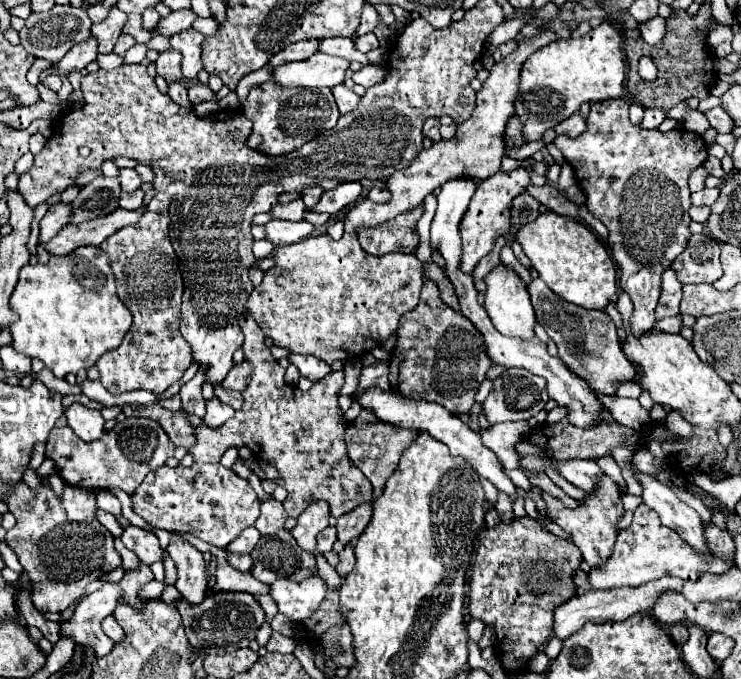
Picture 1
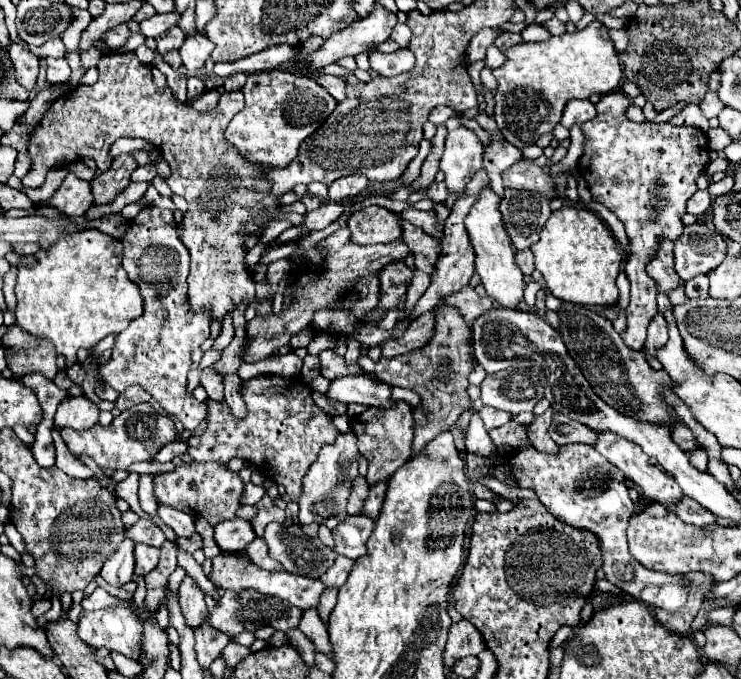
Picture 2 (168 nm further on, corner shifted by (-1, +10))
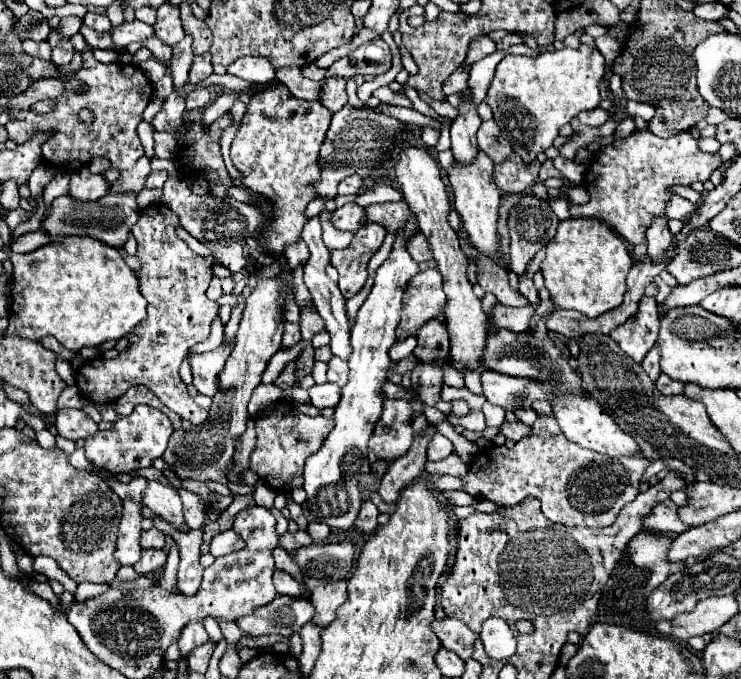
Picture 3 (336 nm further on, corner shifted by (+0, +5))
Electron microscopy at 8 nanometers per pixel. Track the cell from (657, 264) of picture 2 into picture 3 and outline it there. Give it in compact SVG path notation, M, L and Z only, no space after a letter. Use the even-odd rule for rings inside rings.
M653 220L653 224L647 230L647 256L653 258L653 262L665 262L665 254L671 246L673 234L667 228L665 220Z

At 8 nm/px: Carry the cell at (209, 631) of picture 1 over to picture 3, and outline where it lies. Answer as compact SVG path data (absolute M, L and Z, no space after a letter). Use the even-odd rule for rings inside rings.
M277 596L269 606L259 606L253 614L237 618L237 626L249 636L281 634L291 636L299 632L305 622L313 618L313 604L305 598Z

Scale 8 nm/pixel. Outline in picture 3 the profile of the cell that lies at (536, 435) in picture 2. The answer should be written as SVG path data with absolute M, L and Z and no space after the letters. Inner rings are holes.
M517 422L517 424L501 424L501 434L505 438L511 438L511 440L521 440L525 436L531 434L531 428L523 422Z

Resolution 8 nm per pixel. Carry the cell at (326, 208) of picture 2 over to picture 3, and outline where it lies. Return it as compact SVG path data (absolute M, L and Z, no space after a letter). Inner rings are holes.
M351 202L351 204L345 204L341 208L335 208L331 212L331 224L337 228L337 230L349 230L349 232L357 232L361 228L361 220L363 220L363 210Z

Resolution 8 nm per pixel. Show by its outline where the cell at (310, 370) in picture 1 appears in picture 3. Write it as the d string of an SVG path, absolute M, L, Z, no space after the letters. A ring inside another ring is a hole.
M333 356L333 358L329 360L327 380L329 380L329 382L335 382L335 384L339 384L339 386L345 386L347 376L349 376L347 362L345 362L345 360L341 360L341 358L337 358L337 356Z

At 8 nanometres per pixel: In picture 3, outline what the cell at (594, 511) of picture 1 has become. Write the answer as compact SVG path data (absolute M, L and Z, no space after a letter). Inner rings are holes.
M539 416L531 426L533 434L529 438L519 440L513 448L505 446L491 446L481 450L469 466L469 472L463 476L465 490L471 496L483 496L499 506L517 506L523 496L535 496L541 502L543 514L557 524L579 528L605 528L611 526L621 512L621 508L635 500L639 494L639 480L649 462L645 458L607 458L593 450L581 448L569 442L555 418Z

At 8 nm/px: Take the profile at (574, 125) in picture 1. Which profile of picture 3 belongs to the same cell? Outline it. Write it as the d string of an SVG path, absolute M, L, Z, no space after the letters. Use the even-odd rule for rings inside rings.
M597 108L597 110L585 110L585 112L581 112L577 116L577 120L581 124L585 124L585 126L603 126L603 122L609 120L609 114L605 110L601 110L601 108Z

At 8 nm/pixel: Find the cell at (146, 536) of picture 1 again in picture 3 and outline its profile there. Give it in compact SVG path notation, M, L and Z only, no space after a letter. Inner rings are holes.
M155 528L141 532L141 548L163 548L163 546L165 546L163 532Z

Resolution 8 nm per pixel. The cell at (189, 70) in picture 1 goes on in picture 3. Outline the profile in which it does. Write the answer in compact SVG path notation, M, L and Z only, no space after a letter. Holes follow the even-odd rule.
M207 52L207 54L195 56L195 60L191 64L191 70L189 70L189 82L201 82L211 72L213 72L213 68L211 68L211 54Z

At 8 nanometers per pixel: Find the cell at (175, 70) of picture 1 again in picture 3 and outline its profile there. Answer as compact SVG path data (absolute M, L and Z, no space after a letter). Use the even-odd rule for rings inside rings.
M163 4L161 8L157 8L157 22L153 28L155 36L167 46L175 46L185 36L179 18L179 8L173 8L171 4Z

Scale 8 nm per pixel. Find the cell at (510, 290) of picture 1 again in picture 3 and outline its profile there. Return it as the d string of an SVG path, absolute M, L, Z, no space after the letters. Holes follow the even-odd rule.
M479 152L477 158L467 166L453 164L449 168L449 182L451 182L453 194L455 194L455 210L461 218L461 226L467 232L469 242L483 256L489 256L495 262L501 260L497 222L499 222L499 206L501 206L503 196L493 182L493 162L483 152Z

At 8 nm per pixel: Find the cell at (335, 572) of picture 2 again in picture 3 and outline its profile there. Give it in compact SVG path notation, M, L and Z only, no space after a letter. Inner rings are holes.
M347 580L329 582L329 586L313 590L311 602L315 606L313 622L319 626L327 626L335 620L335 610L347 600Z

